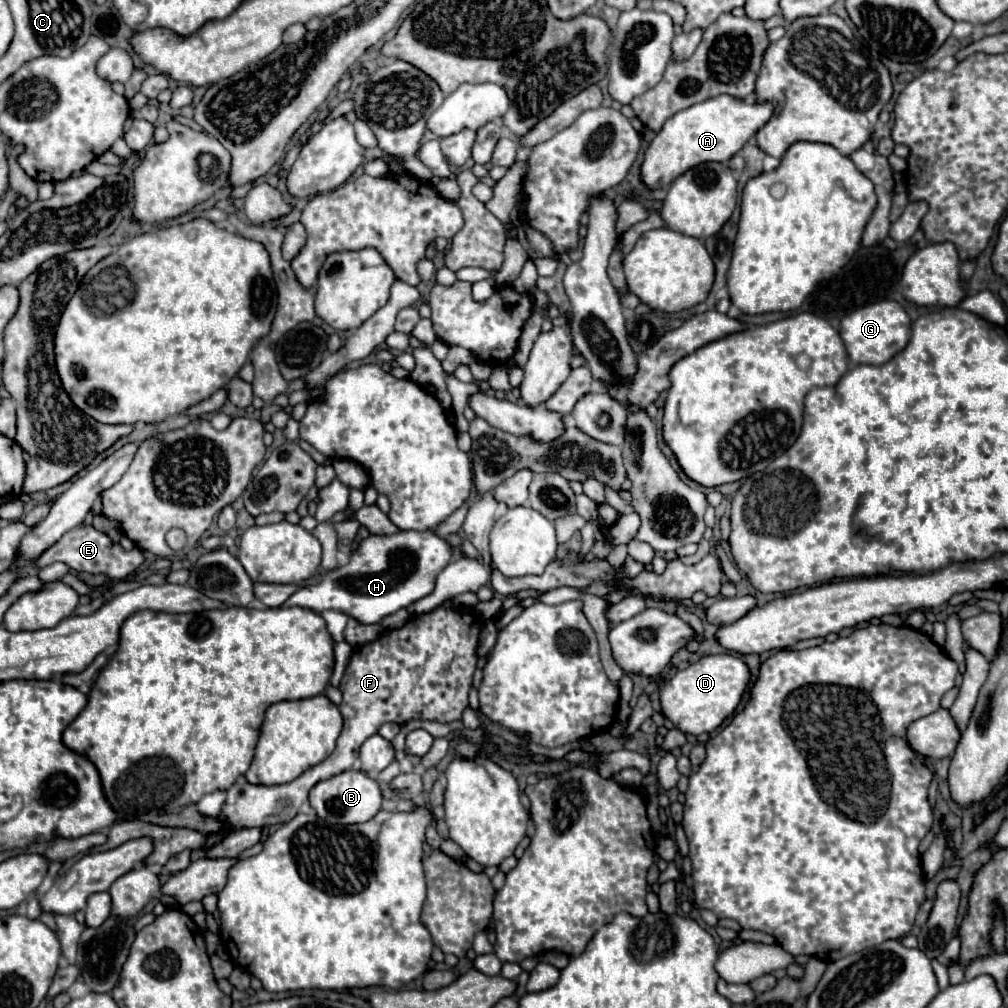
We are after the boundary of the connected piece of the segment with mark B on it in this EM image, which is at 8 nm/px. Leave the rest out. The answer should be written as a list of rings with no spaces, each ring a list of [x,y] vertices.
[[[348,770],[318,782],[310,790],[310,804],[316,810],[316,814],[330,824],[360,824],[376,816],[382,804],[382,792],[380,792],[380,784],[374,778],[370,778],[366,772]]]

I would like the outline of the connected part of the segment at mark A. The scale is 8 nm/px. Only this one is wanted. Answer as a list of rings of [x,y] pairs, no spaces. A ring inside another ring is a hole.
[[[714,96],[710,100],[698,102],[682,112],[676,112],[666,120],[664,128],[650,142],[644,162],[642,162],[642,180],[650,188],[660,188],[676,180],[682,172],[702,164],[702,162],[726,162],[770,120],[774,114],[774,102],[754,102],[738,100],[734,96]]]

